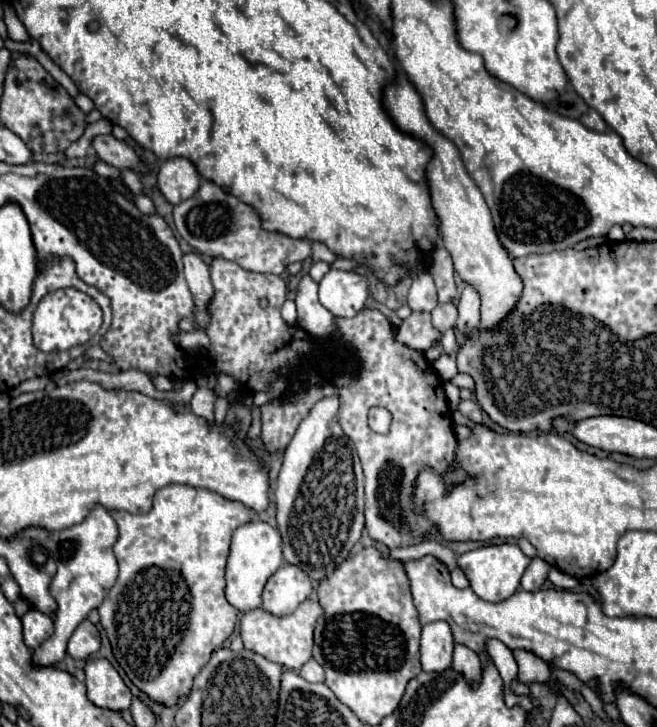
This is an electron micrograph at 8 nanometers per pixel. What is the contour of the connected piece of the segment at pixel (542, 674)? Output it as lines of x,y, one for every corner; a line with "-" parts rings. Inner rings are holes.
514,649
514,653
516,653
520,681
524,683
548,683
550,681
550,669
546,661
542,661
532,651
526,651
526,649

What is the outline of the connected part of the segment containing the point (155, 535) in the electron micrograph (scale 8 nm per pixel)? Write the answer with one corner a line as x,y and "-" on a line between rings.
168,485
156,491
150,513
134,515
128,511
112,511
110,515
120,529
114,545
120,573
98,607
100,623
130,681
150,699
172,707
182,695
190,693
194,677
208,663
212,651
220,647
236,627
238,611
224,597
224,569
234,529
252,521
254,513
242,503
228,501
208,489

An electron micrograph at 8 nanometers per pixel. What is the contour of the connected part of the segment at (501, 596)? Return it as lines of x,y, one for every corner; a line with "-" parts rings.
514,543
486,545
486,547
480,547
480,549
460,555
456,561
458,561
458,567
466,573
472,591
490,603
500,603
500,601
508,599
512,593
516,593
516,589
520,585
520,577
530,563
530,559

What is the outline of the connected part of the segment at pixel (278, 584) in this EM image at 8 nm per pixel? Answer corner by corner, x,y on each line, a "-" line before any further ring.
284,563
266,583
262,593
262,607
284,617
292,613
312,593
312,579
298,565

